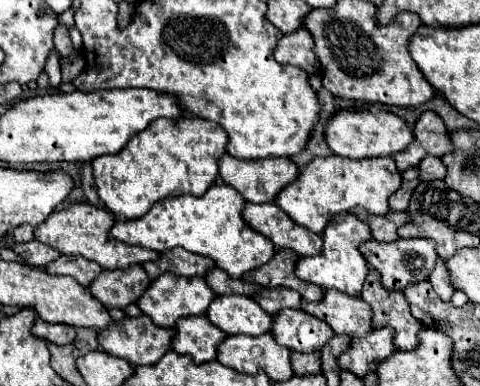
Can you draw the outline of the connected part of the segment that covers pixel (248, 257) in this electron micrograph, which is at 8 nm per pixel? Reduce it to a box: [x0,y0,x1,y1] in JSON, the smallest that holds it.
[110,186,274,280]

